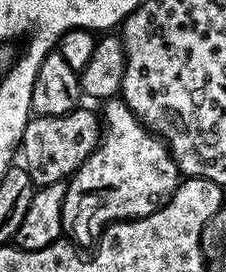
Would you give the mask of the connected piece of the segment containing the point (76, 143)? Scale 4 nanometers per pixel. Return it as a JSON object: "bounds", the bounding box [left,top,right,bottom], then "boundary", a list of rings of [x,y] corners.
{"bounds":[19,106,103,188],"boundary":[[[79,106],[74,112],[62,116],[33,116],[21,135],[19,156],[23,161],[25,173],[37,188],[54,184],[60,180],[68,181],[74,172],[87,162],[87,158],[97,148],[101,140],[103,120],[86,106]]]}

